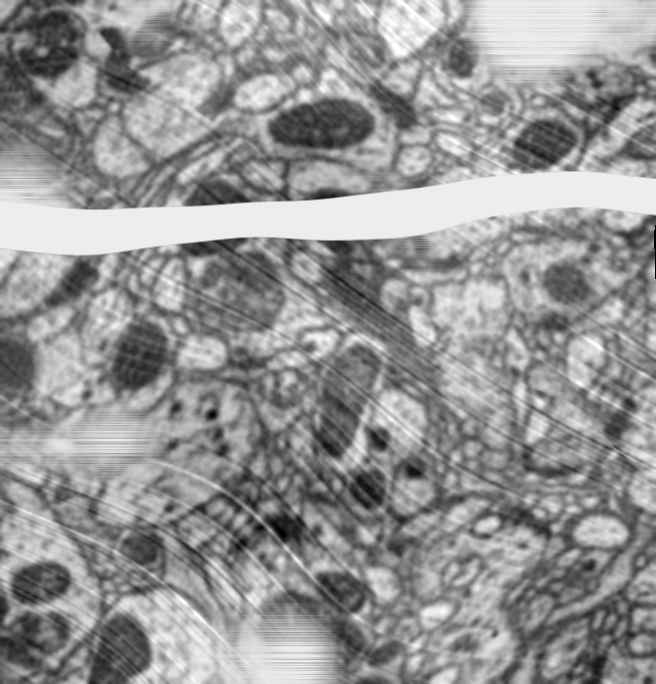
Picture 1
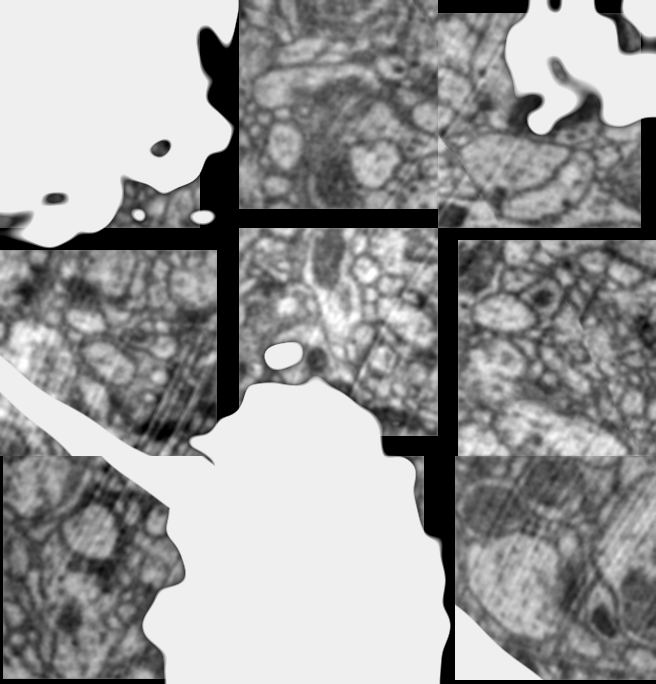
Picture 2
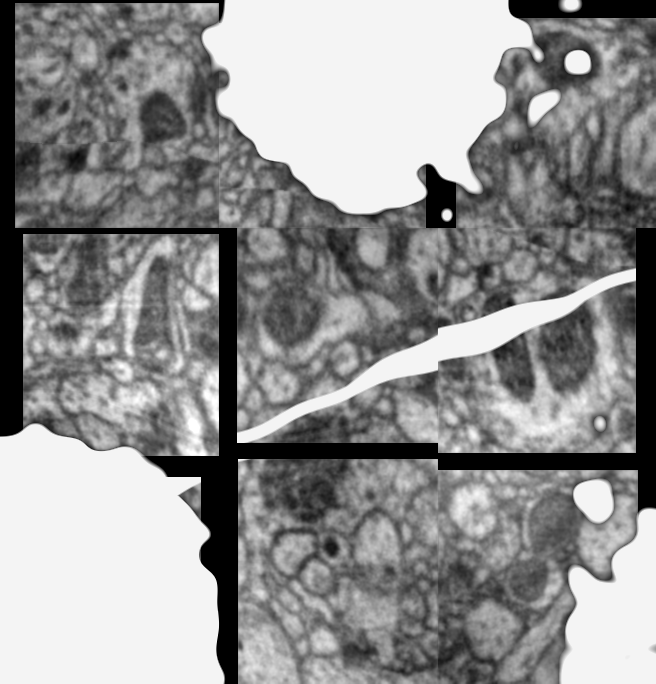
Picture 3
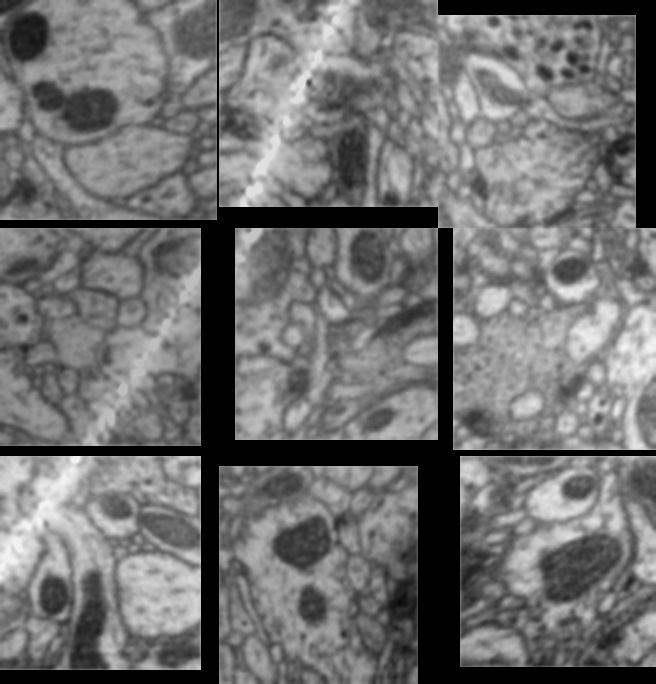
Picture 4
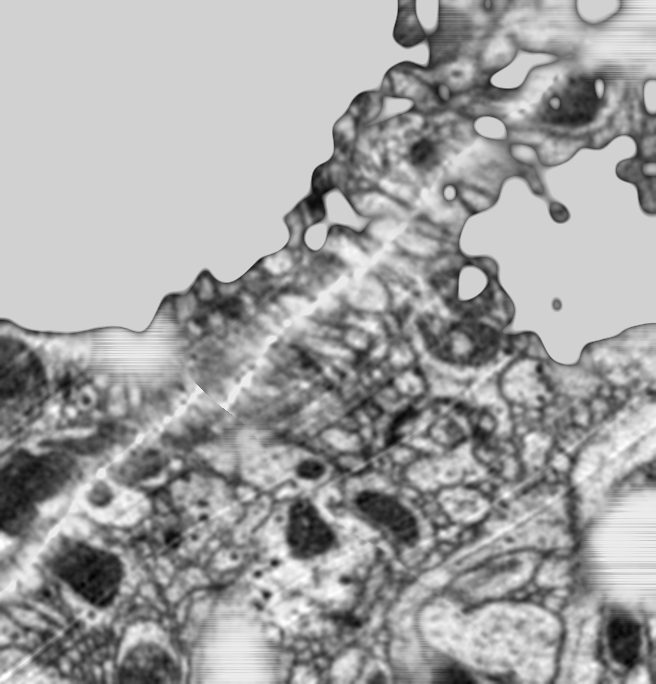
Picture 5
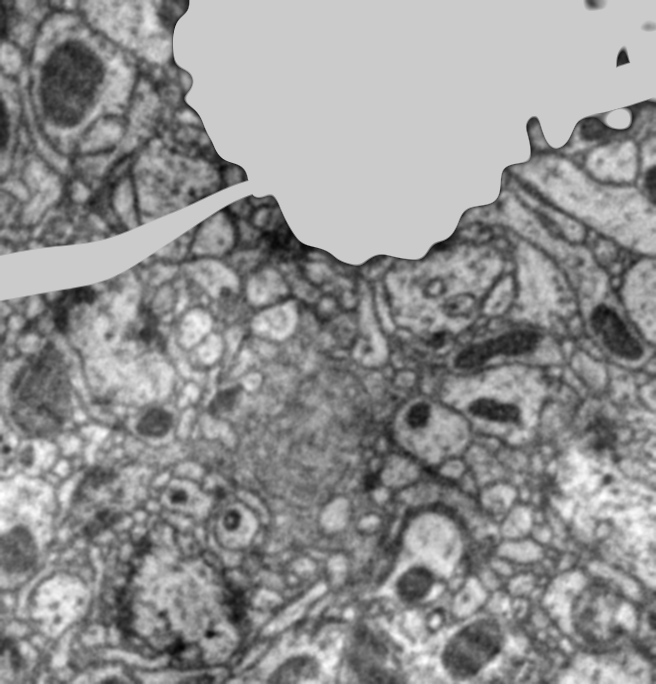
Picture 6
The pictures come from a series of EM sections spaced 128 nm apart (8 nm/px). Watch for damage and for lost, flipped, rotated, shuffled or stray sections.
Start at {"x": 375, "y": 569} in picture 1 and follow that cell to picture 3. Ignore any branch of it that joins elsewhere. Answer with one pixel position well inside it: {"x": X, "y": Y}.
{"x": 519, "y": 266}

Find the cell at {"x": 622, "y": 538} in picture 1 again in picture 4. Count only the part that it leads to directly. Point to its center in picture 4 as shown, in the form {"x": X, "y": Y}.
{"x": 567, "y": 496}

